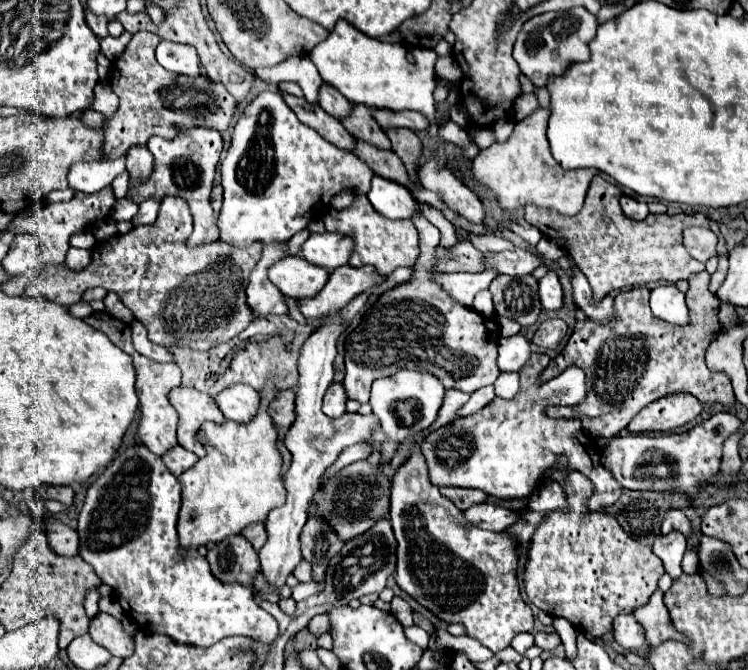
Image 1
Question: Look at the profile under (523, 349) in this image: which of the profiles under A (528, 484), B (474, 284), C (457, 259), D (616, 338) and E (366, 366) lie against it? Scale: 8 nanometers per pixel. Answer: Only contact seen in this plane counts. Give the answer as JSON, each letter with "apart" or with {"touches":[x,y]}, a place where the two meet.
{"A":{"touches":[525,362]},"B":"apart","C":"apart","D":"apart","E":{"touches":[497,356]}}

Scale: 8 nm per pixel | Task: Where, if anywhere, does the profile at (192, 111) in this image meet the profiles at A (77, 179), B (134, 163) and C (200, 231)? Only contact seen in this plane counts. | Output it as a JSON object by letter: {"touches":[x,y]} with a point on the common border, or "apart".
{"A":{"touches":[112,160]},"B":{"touches":[134,144]},"C":{"touches":[181,130]}}

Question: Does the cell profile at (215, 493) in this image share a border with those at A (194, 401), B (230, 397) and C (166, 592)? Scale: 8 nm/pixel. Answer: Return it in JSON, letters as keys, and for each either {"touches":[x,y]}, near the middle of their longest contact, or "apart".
{"A":{"touches":[200,429]},"B":{"touches":[251,418]},"C":{"touches":[177,520]}}

